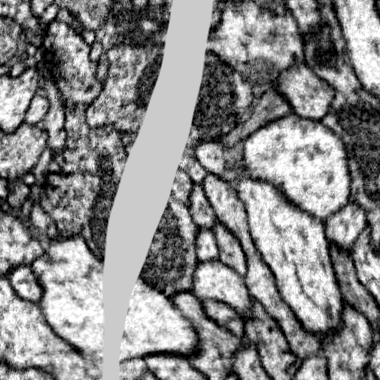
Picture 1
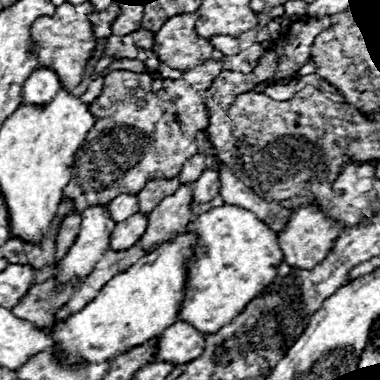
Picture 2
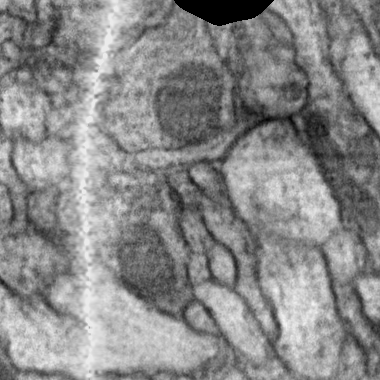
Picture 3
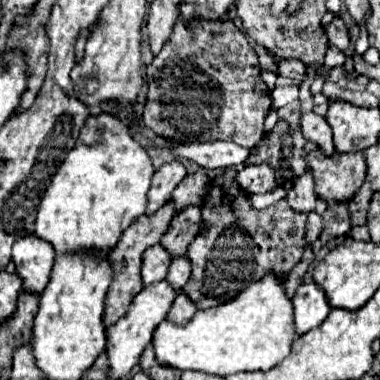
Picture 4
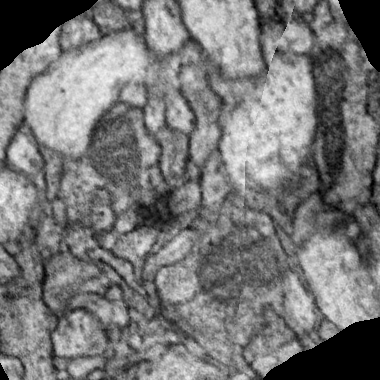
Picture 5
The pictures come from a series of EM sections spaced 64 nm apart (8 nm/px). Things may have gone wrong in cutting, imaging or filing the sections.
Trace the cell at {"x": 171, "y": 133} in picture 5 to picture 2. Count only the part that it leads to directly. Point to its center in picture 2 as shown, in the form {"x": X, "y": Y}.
{"x": 156, "y": 190}

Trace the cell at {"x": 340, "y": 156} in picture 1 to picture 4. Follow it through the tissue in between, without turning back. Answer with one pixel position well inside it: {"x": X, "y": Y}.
{"x": 101, "y": 190}

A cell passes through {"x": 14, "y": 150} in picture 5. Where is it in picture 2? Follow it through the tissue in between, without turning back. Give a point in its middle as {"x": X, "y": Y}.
{"x": 41, "y": 85}

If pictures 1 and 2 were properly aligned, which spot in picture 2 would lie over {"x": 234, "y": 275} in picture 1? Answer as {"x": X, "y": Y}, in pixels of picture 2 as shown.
{"x": 109, "y": 237}

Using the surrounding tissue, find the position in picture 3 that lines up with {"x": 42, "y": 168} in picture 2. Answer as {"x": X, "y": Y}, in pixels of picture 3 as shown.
{"x": 132, "y": 321}

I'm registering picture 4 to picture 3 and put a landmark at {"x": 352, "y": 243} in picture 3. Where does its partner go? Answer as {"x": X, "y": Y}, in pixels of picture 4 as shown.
{"x": 27, "y": 237}

